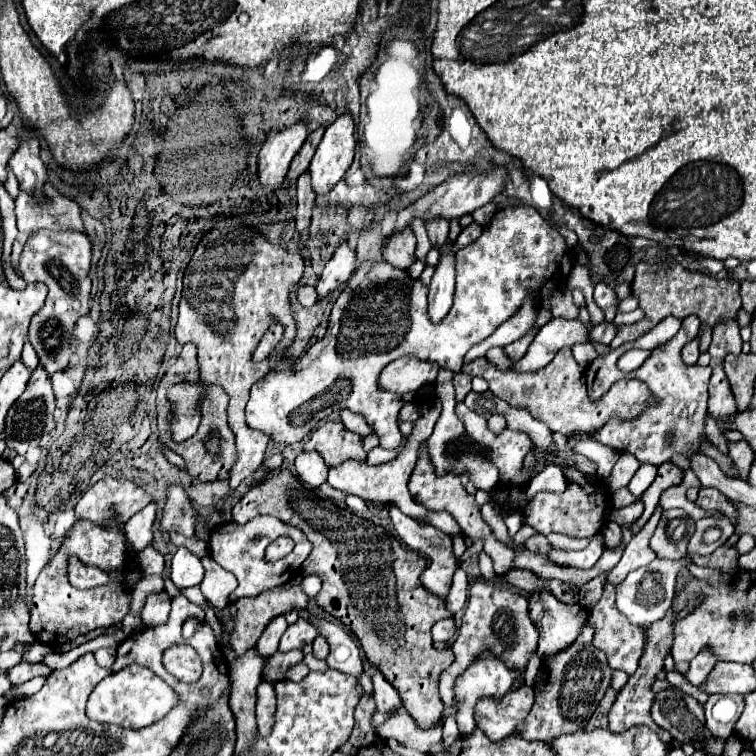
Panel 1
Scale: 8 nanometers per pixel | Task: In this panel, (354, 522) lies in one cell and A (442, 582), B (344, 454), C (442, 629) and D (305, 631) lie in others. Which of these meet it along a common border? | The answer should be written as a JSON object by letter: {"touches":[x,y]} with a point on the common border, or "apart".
{"A":{"touches":[424,570]},"B":"apart","C":{"touches":[434,623]},"D":"apart"}

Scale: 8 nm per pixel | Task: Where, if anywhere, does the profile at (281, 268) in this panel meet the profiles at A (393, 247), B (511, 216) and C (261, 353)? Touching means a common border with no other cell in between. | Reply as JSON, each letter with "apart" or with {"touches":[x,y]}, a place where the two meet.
{"A":"apart","B":{"touches":[246,404]},"C":{"touches":[258,342]}}

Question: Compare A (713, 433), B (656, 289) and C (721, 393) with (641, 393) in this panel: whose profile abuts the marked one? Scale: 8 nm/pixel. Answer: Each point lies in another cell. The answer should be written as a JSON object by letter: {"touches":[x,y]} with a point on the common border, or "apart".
{"A":"apart","B":"apart","C":"apart"}

